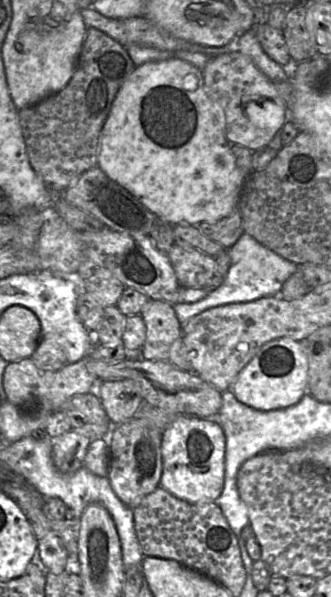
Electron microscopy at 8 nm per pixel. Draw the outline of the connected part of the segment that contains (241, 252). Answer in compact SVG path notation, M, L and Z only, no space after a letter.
M246 232L227 250L230 256L230 267L224 282L214 290L209 291L206 297L200 301L172 305L181 325L195 315L213 307L231 303L250 302L263 297L280 296L284 282L299 270L297 264L262 245Z

